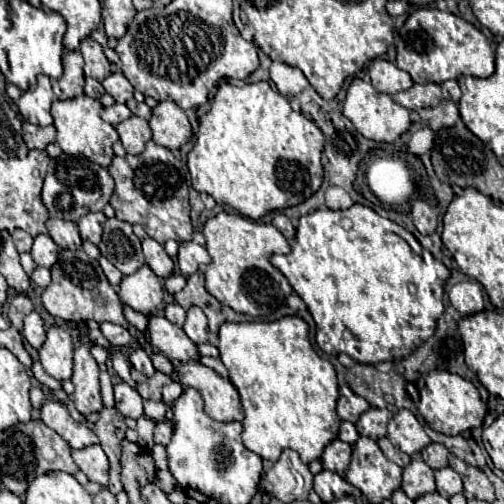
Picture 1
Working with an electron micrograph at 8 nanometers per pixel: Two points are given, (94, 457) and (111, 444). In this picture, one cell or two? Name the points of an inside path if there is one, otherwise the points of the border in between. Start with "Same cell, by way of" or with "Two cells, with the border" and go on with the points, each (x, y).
Two cells, with the border (100, 444), (103, 447), (103, 450), (105, 451), (105, 454), (107, 455), (107, 458), (110, 462), (110, 480), (107, 487)

